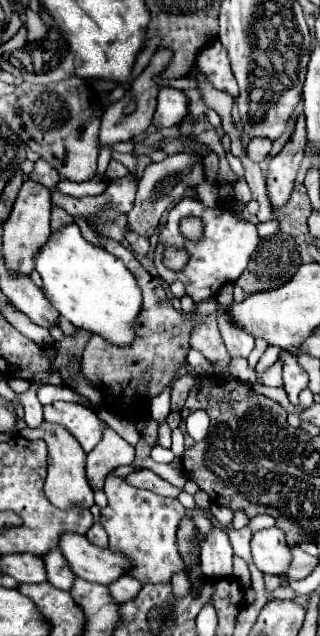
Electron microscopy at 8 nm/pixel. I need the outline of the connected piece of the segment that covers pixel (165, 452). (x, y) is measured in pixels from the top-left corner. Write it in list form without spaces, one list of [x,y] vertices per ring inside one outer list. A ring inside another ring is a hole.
[[[155,446],[155,448],[151,450],[151,458],[153,458],[155,462],[171,462],[171,460],[175,458],[175,454],[173,454],[169,448]]]

